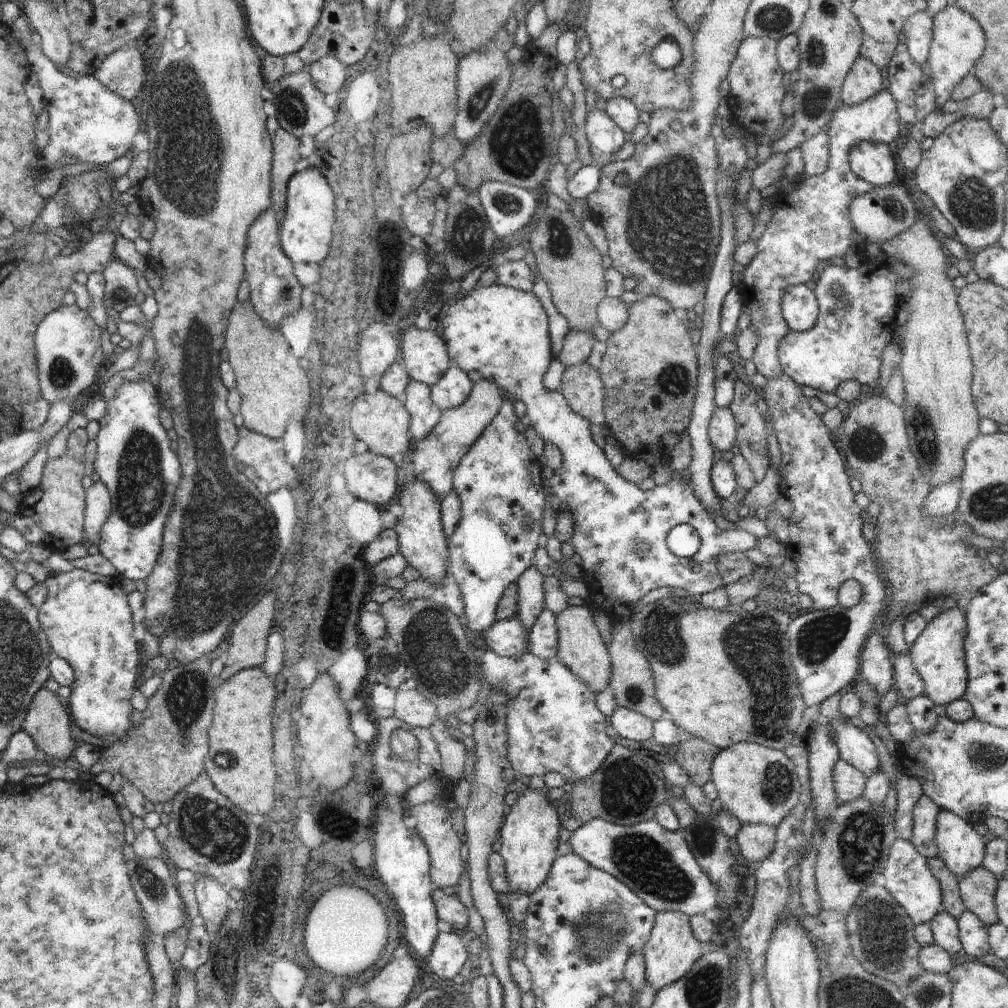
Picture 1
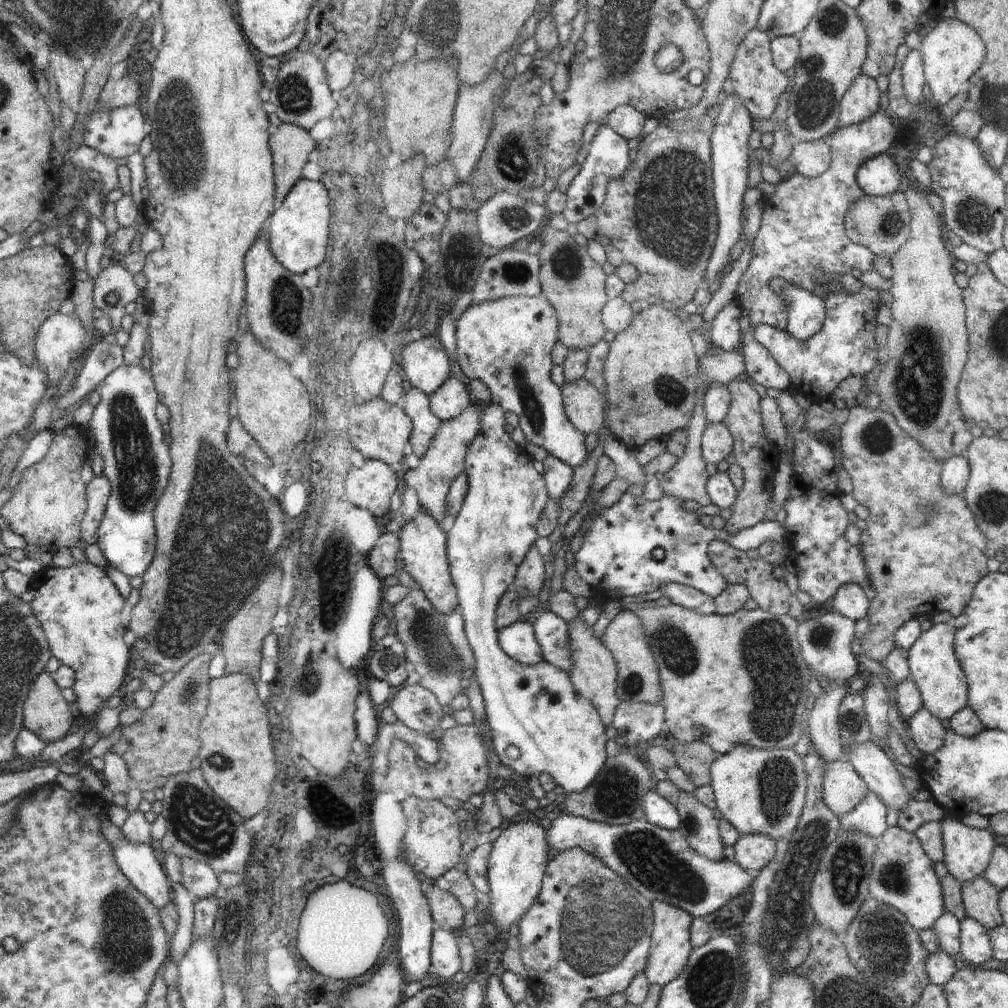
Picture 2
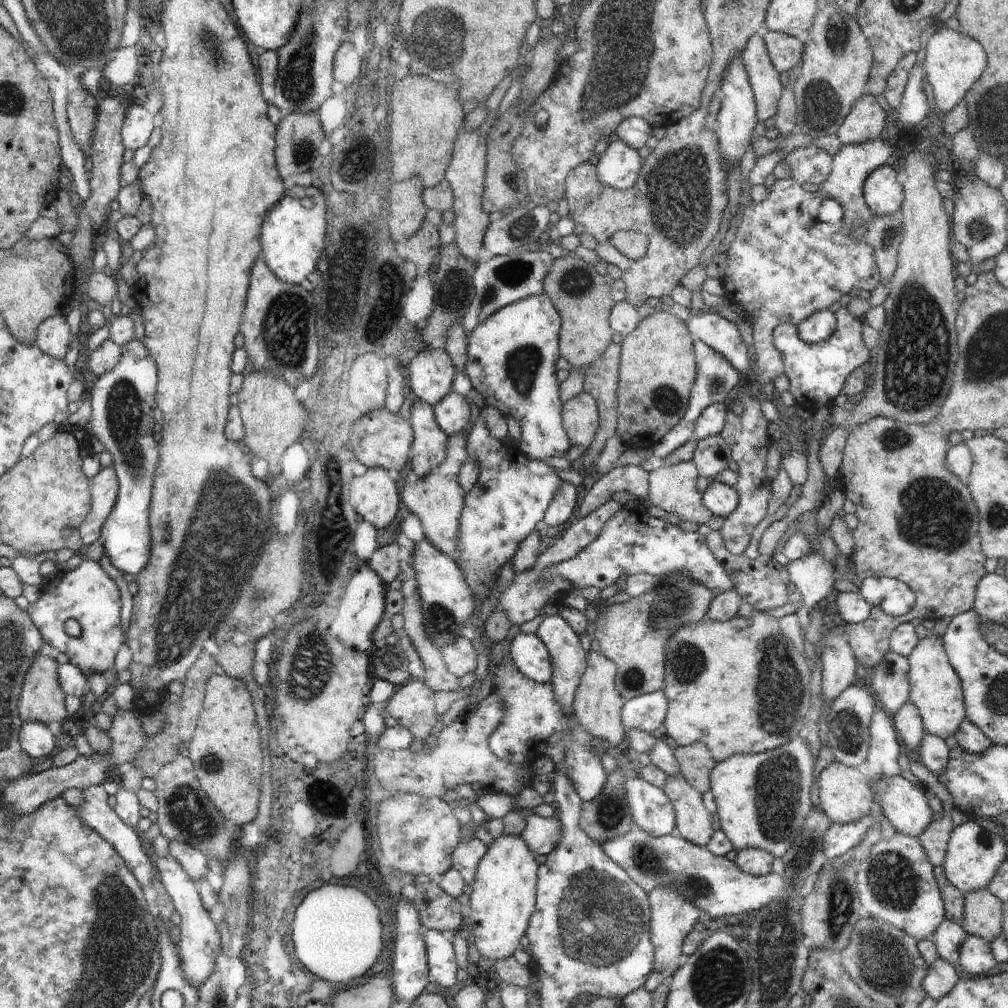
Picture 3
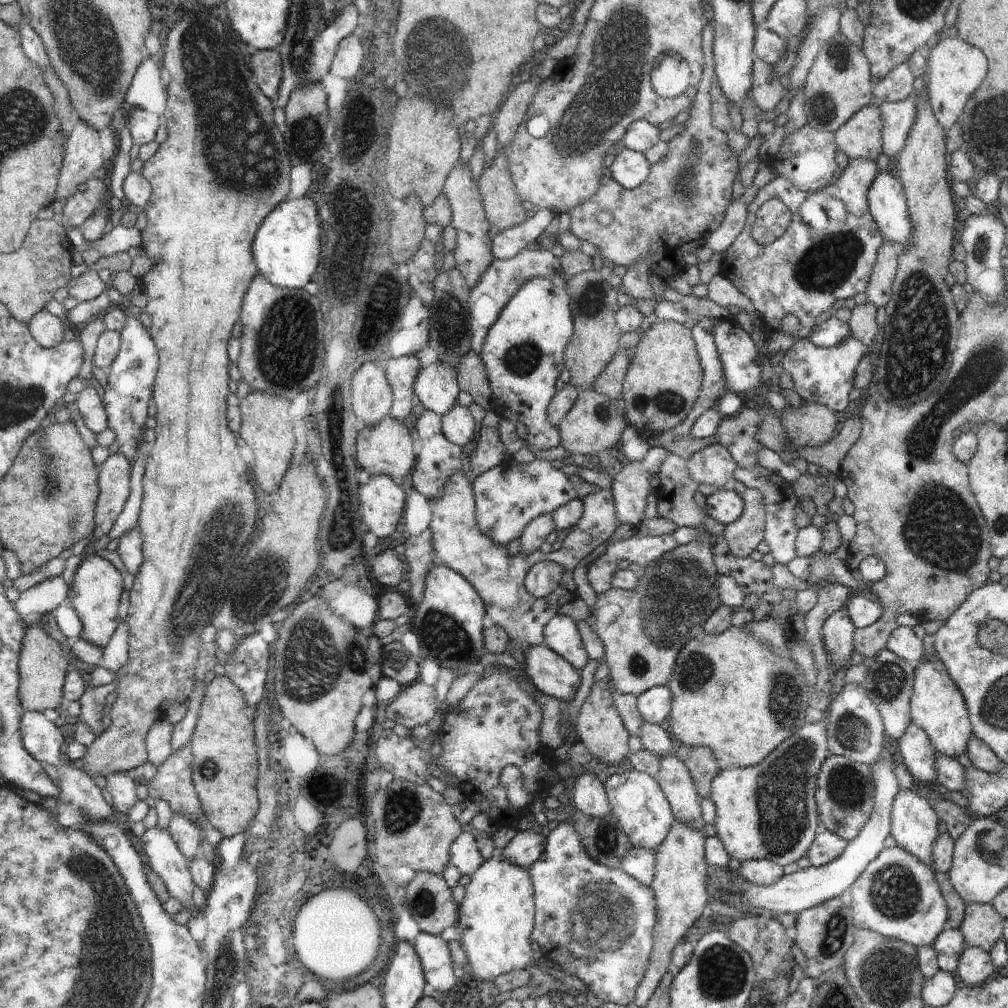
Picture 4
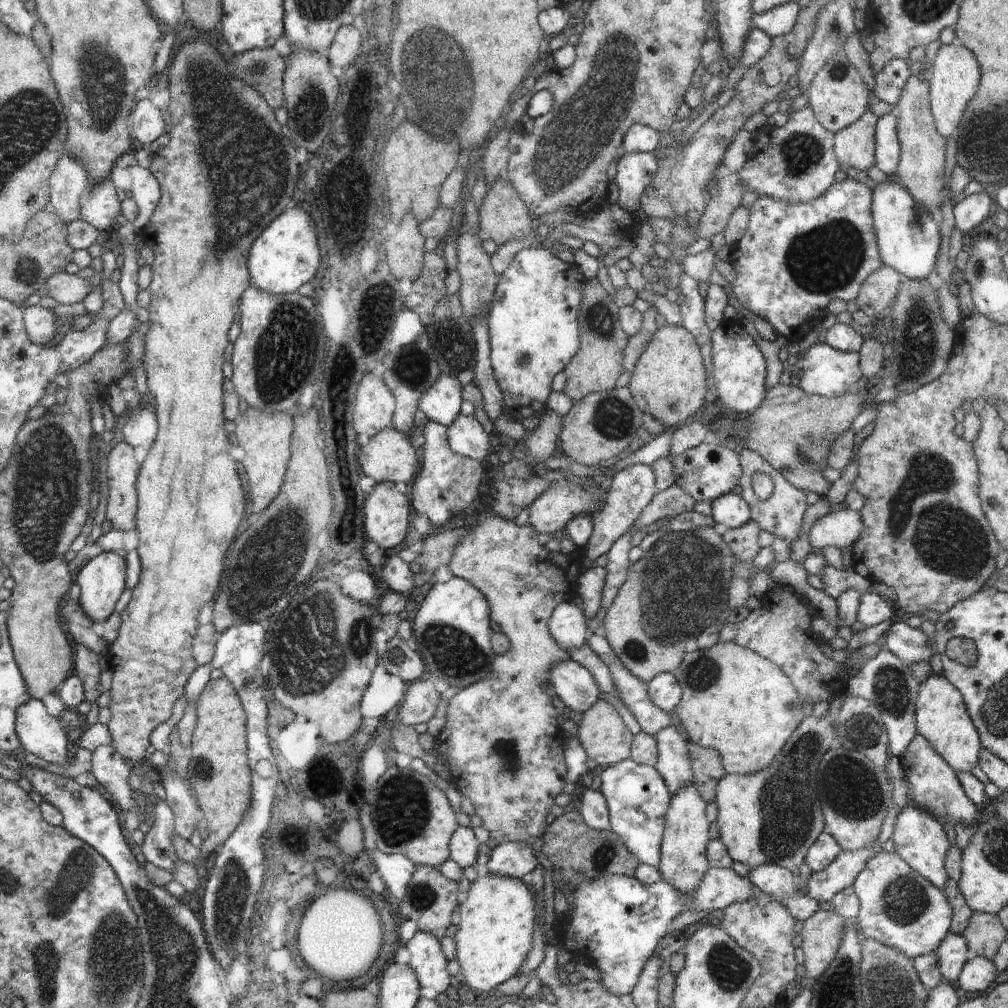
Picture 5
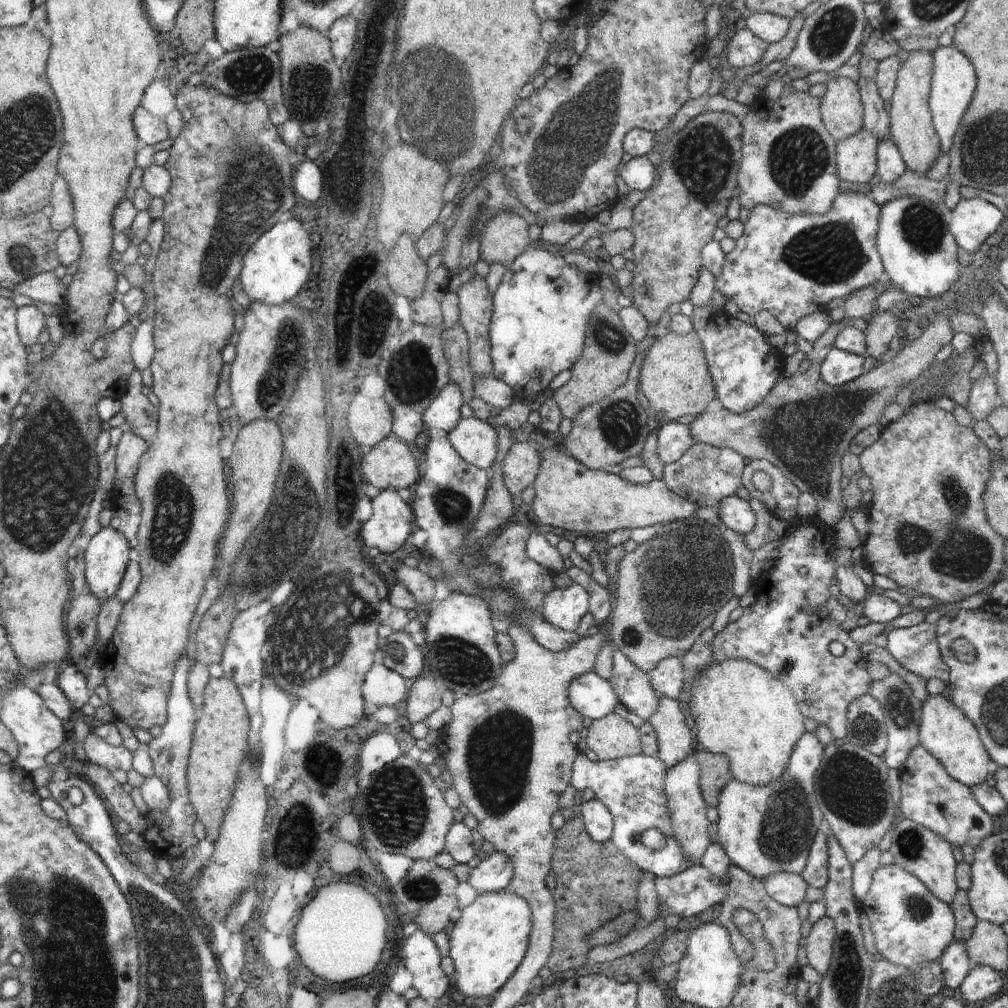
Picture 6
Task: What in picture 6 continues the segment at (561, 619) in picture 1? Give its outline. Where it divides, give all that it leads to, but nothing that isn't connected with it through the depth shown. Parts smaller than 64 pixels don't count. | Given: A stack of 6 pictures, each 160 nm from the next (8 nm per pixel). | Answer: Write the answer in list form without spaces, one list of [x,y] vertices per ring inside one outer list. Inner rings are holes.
[[[615,712],[594,719],[585,738],[600,761],[639,755],[643,752],[639,729]]]

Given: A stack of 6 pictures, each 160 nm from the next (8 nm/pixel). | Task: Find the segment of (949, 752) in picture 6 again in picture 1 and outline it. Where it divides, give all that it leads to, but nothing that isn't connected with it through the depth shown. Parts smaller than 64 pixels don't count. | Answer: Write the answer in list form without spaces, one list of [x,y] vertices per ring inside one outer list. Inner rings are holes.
[[[954,606],[946,611],[941,610],[933,619],[927,621],[926,628],[916,642],[909,646],[909,657],[925,686],[924,694],[935,705],[950,704],[953,700],[962,698],[966,692],[968,675],[963,647],[966,633],[966,613],[960,607]]]

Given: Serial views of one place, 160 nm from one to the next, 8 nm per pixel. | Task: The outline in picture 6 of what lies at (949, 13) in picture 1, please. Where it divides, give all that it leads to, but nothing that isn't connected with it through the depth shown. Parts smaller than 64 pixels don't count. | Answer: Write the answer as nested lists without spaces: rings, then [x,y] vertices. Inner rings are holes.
[[[954,44],[949,47],[938,46],[932,56],[934,66],[928,99],[929,109],[934,130],[940,138],[941,151],[949,152],[957,126],[972,100],[977,85],[977,78],[975,68],[972,68],[970,60]]]

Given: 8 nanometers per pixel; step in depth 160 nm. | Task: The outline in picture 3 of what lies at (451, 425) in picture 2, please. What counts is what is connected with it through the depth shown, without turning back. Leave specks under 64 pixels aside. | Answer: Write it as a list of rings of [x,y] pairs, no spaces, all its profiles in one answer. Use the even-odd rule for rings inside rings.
[[[462,433],[447,436],[447,449],[441,465],[432,469],[427,475],[418,478],[414,484],[404,483],[400,489],[400,498],[410,513],[417,516],[423,526],[425,537],[440,552],[445,552],[457,564],[457,544],[459,543],[459,520],[466,493],[459,485],[462,465],[468,462],[467,440]]]

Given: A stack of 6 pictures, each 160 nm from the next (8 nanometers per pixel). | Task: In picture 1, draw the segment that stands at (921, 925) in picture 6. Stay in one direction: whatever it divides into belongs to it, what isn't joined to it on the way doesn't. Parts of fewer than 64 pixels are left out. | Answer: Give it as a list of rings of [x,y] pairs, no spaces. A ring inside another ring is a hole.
[[[896,838],[881,876],[883,887],[900,903],[915,925],[929,923],[945,910],[938,879],[926,864],[926,859],[916,852],[910,841]]]

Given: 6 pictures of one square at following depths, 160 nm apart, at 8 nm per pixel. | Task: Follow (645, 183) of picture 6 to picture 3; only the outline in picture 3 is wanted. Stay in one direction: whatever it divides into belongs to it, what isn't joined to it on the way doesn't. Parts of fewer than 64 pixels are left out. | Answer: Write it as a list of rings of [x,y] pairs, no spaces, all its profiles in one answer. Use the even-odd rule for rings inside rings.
[[[617,137],[609,138],[608,147],[605,152],[600,155],[595,171],[599,181],[606,186],[615,189],[629,189],[638,178],[642,158],[638,155],[635,148],[627,145]]]

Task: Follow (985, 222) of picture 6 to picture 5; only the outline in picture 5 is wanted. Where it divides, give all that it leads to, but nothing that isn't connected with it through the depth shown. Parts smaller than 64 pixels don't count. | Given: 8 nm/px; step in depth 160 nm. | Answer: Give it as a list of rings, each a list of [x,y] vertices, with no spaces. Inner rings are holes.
[[[984,191],[967,196],[959,204],[953,204],[955,226],[964,234],[973,234],[972,230],[985,218],[991,216],[990,206],[992,200]]]

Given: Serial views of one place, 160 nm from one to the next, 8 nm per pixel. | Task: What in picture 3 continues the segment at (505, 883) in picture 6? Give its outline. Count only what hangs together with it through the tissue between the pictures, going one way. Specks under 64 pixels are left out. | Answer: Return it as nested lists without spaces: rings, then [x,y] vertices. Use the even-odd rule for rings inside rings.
[[[530,815],[524,830],[521,832],[522,840],[535,854],[550,854],[563,836],[561,822],[554,817],[541,817]]]

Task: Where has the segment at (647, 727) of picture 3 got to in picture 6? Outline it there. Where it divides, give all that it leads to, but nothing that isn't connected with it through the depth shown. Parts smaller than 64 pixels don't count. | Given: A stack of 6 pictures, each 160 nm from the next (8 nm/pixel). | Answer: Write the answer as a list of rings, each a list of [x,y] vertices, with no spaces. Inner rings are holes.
[[[668,657],[661,660],[656,668],[646,674],[649,676],[652,688],[657,696],[664,695],[669,699],[680,701],[685,682],[678,657]]]

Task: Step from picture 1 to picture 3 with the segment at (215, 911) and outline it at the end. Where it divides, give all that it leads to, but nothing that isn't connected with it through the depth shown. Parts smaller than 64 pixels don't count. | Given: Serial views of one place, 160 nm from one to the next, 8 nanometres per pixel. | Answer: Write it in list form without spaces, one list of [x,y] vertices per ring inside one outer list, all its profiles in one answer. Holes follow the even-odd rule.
[[[170,841],[169,842],[170,858],[178,862],[180,868],[197,883],[211,870],[208,863],[208,856],[202,851],[196,850],[186,843]]]

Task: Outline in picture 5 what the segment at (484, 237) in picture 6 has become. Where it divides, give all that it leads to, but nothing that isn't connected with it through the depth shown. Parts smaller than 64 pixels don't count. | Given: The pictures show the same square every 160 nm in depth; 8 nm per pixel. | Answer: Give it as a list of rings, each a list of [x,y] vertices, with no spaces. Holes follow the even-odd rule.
[[[505,175],[498,177],[489,186],[486,197],[479,206],[479,223],[484,237],[492,238],[498,245],[514,239],[530,241],[535,235],[535,218],[531,216],[516,189]]]

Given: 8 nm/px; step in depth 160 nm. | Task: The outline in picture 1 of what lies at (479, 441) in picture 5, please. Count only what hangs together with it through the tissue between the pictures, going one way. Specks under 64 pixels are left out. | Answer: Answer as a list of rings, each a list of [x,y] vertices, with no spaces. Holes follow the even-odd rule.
[[[452,364],[444,376],[431,386],[431,397],[441,411],[459,407],[469,397],[472,380],[458,365]]]

